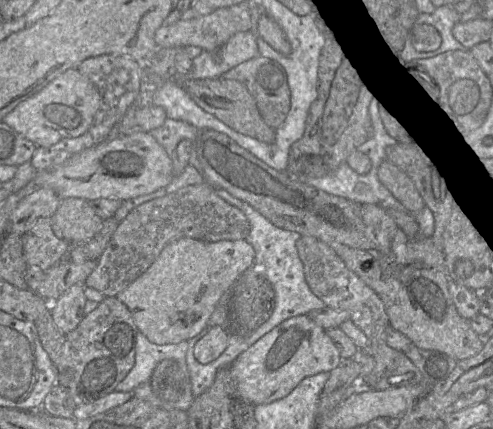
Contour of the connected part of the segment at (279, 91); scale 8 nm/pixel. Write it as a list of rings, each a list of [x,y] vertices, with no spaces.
[[[259,55],[233,67],[222,78],[237,80],[246,85],[255,98],[262,119],[268,126],[276,129],[286,120],[291,108],[291,92],[287,72],[277,61]]]

